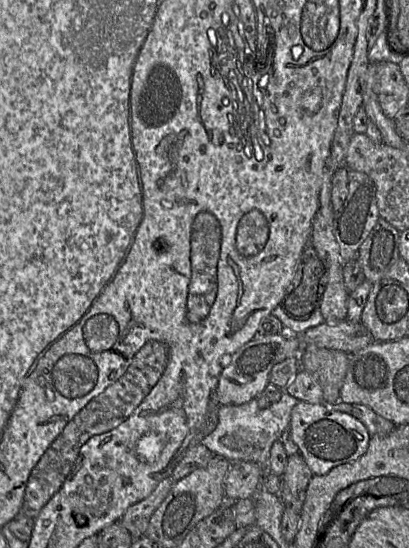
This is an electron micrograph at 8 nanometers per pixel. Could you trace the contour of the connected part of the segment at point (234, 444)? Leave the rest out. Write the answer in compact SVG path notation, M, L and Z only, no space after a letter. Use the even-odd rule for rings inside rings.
M283 390L280 401L271 403L265 409L258 407L256 399L241 405L220 406L218 424L214 431L201 441L201 445L207 447L215 456L223 457L231 463L240 461L257 463L265 478L271 473L270 449L289 428L292 409L299 402Z

